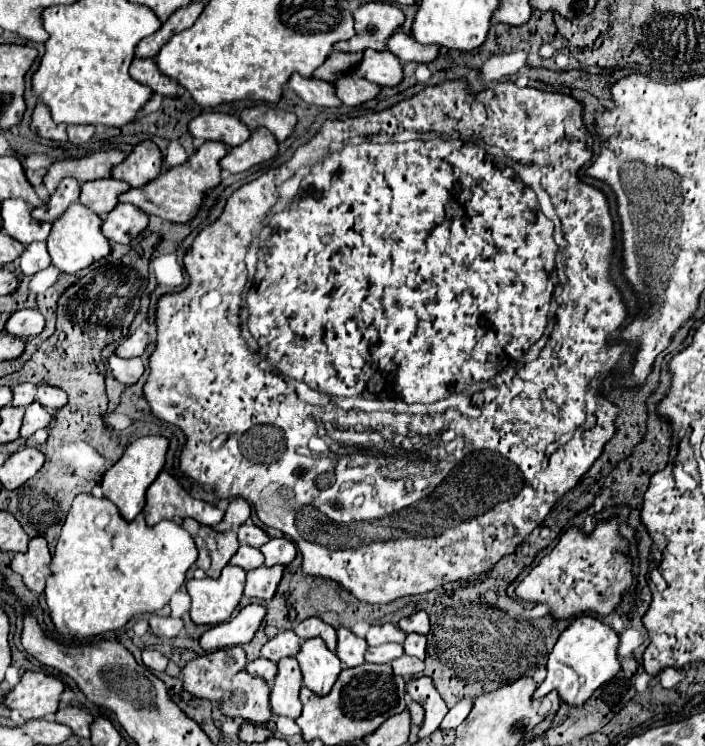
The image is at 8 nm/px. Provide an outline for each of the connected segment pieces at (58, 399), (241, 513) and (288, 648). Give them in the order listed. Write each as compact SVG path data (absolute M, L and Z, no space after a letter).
M44 384L44 386L38 388L36 400L38 400L44 408L48 408L48 410L58 410L60 406L66 404L68 398L66 398L66 392L64 392L64 390L60 390L60 388L56 388L56 386Z
M234 498L222 518L222 522L216 526L218 532L238 530L240 524L244 524L250 518L250 504L244 498Z
M284 630L284 632L278 632L272 640L268 640L262 646L262 656L272 662L278 662L286 656L296 656L300 650L300 644L302 640L296 636L294 630Z

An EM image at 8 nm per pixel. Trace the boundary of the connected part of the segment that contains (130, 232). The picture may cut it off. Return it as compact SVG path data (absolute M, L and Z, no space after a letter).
M118 204L104 216L102 234L118 244L130 244L148 226L148 216L132 204Z

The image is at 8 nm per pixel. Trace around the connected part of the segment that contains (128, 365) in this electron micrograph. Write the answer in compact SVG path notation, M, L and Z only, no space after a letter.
M116 354L108 356L108 368L122 384L134 384L144 372L140 358L120 358Z

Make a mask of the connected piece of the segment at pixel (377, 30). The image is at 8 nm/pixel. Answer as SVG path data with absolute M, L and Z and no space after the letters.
M366 2L354 12L356 34L350 40L336 42L334 50L362 52L366 48L384 50L388 36L404 22L404 14L390 2Z

